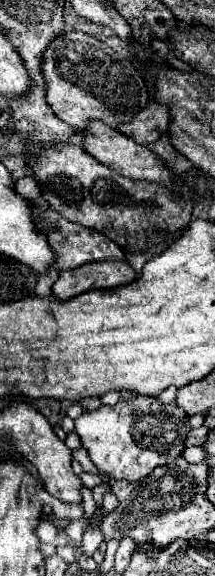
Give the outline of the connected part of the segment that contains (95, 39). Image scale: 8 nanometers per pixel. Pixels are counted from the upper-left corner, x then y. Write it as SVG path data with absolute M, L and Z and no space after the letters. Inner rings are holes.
M92 25L92 29L64 29L62 35L56 37L44 51L42 71L48 85L48 105L64 123L68 123L74 129L84 129L94 119L104 121L110 127L118 127L124 121L132 121L134 115L140 113L150 101L142 65L136 59L132 59L130 47L112 29L102 25Z

